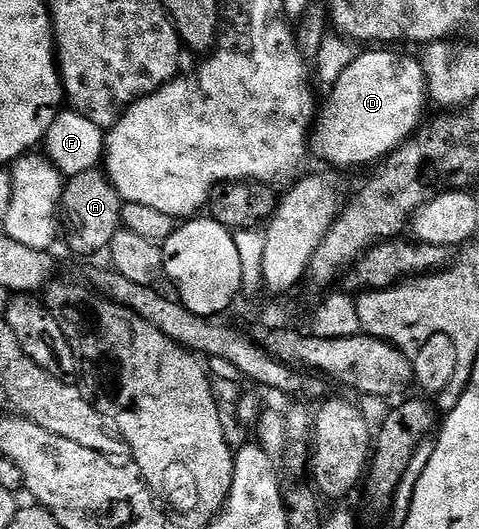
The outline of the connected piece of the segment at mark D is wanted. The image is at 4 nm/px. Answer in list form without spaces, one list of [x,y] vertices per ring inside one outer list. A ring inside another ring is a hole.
[[[362,50],[356,59],[351,61],[351,65],[343,70],[343,75],[328,92],[330,93],[329,100],[326,103],[324,100],[316,116],[315,130],[311,135],[312,154],[317,154],[319,158],[326,159],[337,167],[361,167],[364,163],[373,165],[392,155],[422,126],[426,118],[427,84],[420,58],[413,56],[412,59],[409,55],[396,55],[393,51],[396,50]]]

